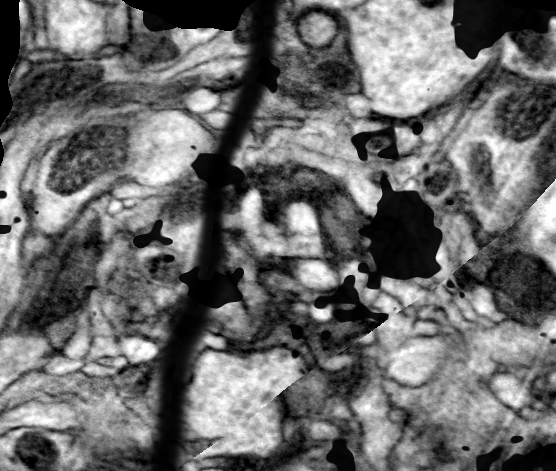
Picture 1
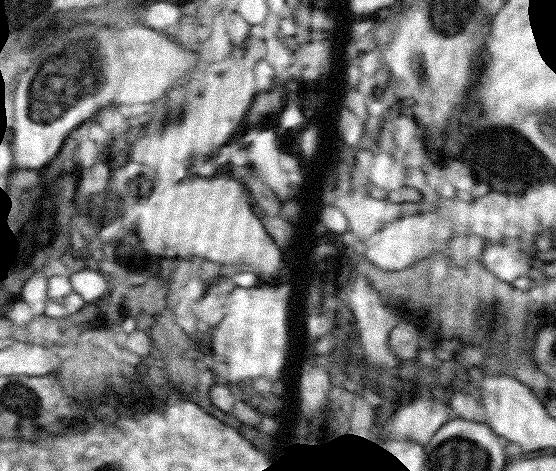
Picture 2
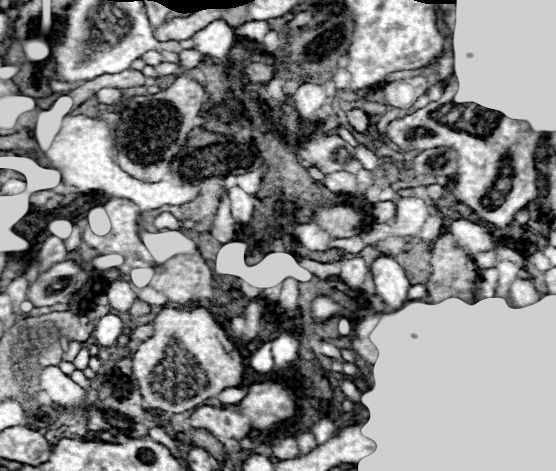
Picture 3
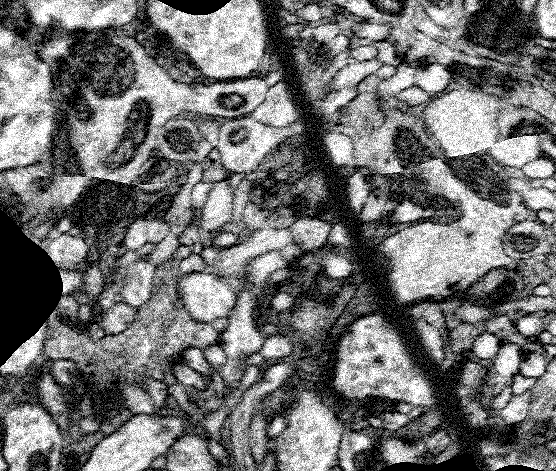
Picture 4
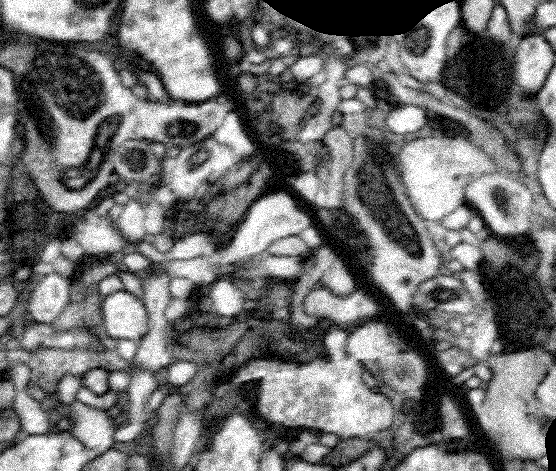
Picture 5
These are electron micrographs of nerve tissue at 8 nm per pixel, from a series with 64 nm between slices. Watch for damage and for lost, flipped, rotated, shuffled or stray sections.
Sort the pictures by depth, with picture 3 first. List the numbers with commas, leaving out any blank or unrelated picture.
3, 5, 4, 1, 2

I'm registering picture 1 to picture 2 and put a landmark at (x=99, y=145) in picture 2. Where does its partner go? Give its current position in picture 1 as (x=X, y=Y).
(x=118, y=221)

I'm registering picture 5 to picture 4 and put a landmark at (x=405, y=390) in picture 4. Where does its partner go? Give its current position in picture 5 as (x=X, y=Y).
(x=325, y=420)

